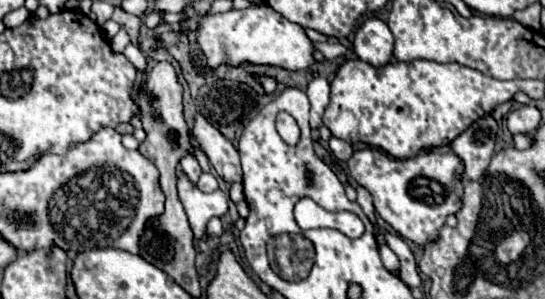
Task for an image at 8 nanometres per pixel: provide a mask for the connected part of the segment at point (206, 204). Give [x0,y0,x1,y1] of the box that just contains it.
[178,172,228,240]

